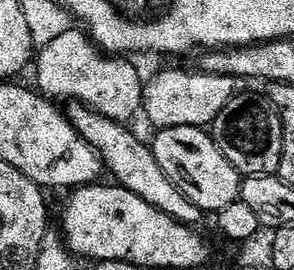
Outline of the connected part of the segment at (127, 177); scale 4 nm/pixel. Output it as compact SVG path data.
M70 103L67 108L67 115L71 126L85 139L88 144L101 156L101 162L106 173L114 176L116 183L125 188L131 194L143 198L155 210L163 210L172 220L178 220L181 224L197 226L197 223L203 219L203 213L195 202L191 202L180 192L159 170L159 162L155 162L155 154L148 143L145 144L133 132L128 132L124 123L117 123L111 118L97 113L85 104Z

